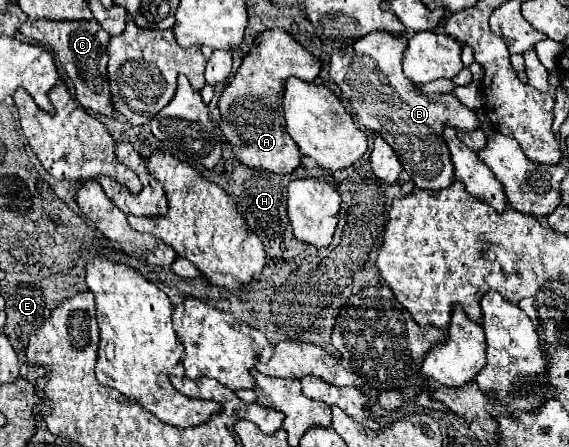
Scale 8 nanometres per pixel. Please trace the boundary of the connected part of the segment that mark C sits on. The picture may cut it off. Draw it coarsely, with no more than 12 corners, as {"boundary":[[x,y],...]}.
{"boundary":[[30,22],[74,82],[80,106],[112,116],[110,34],[98,22]]}

